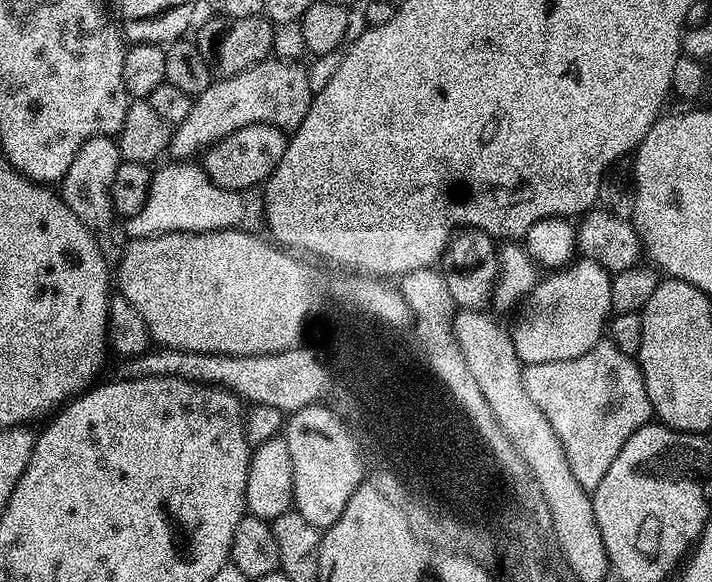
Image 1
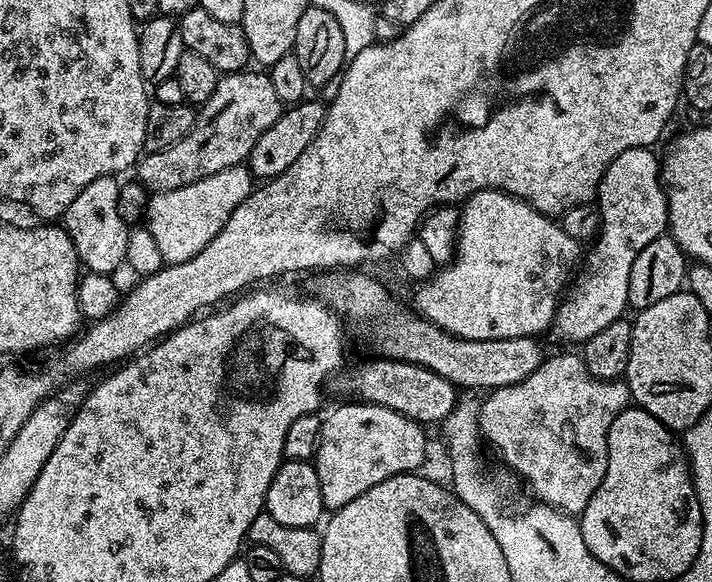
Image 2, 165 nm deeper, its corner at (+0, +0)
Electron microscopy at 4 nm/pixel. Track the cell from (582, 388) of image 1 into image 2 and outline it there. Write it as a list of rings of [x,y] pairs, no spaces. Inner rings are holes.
[[[549,355],[521,384],[491,389],[480,406],[480,434],[496,447],[496,452],[521,476],[528,480],[535,499],[565,514],[583,512],[586,502],[604,477],[608,465],[608,435],[618,414],[629,407],[627,383],[600,380],[588,372],[583,359],[576,356]]]

